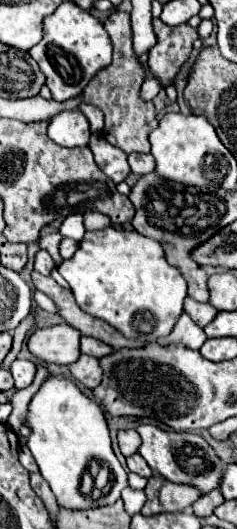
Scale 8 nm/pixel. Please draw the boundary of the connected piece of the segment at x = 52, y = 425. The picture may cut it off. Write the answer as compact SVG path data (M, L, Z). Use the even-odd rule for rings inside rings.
M50 377L42 383L42 387L28 405L28 427L32 427L32 435L28 437L28 449L32 451L42 477L54 491L58 507L70 511L84 511L112 505L120 499L120 493L128 487L128 481L126 471L122 469L110 447L110 433L104 413L100 405L88 399L70 379ZM92 459L100 459L104 465L108 465L116 479L110 493L100 499L86 499L80 493L80 479Z

